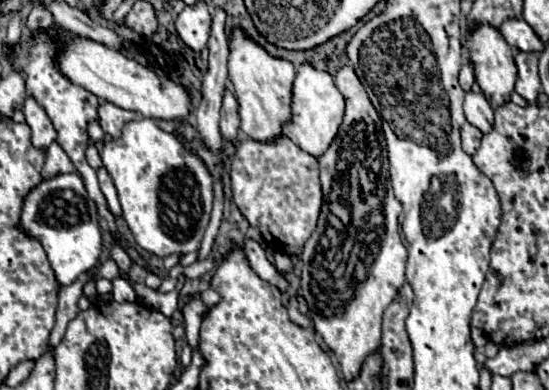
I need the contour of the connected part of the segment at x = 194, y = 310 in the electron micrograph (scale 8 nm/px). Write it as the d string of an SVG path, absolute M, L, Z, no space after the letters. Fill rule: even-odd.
M195 297L189 305L183 307L183 323L185 323L185 341L191 349L197 347L199 339L199 325L203 321L203 315L207 313L207 307Z

